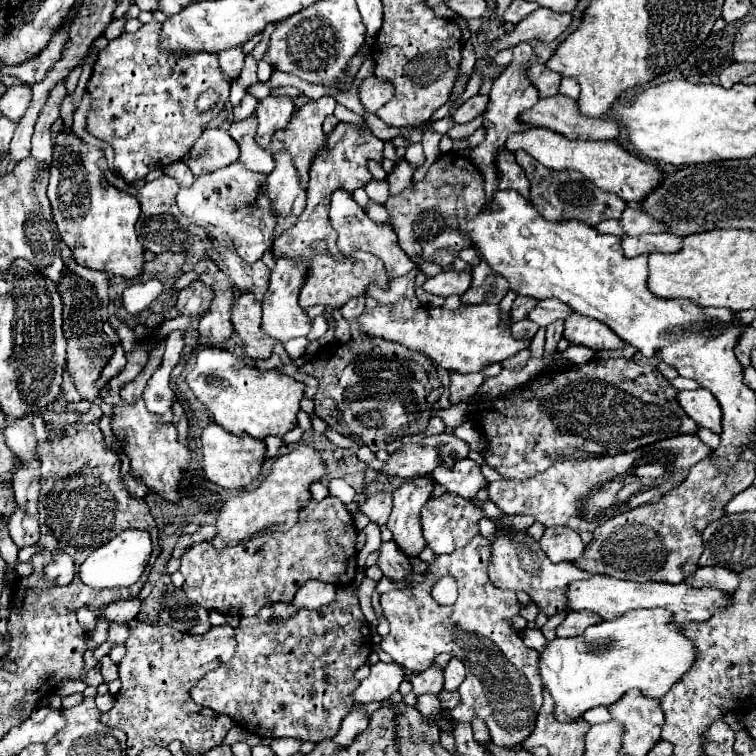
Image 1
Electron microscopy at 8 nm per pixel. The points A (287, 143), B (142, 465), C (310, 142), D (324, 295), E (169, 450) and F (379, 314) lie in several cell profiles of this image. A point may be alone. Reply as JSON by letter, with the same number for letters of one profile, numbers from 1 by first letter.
{"A":1,"B":2,"C":1,"D":3,"E":2,"F":4}

